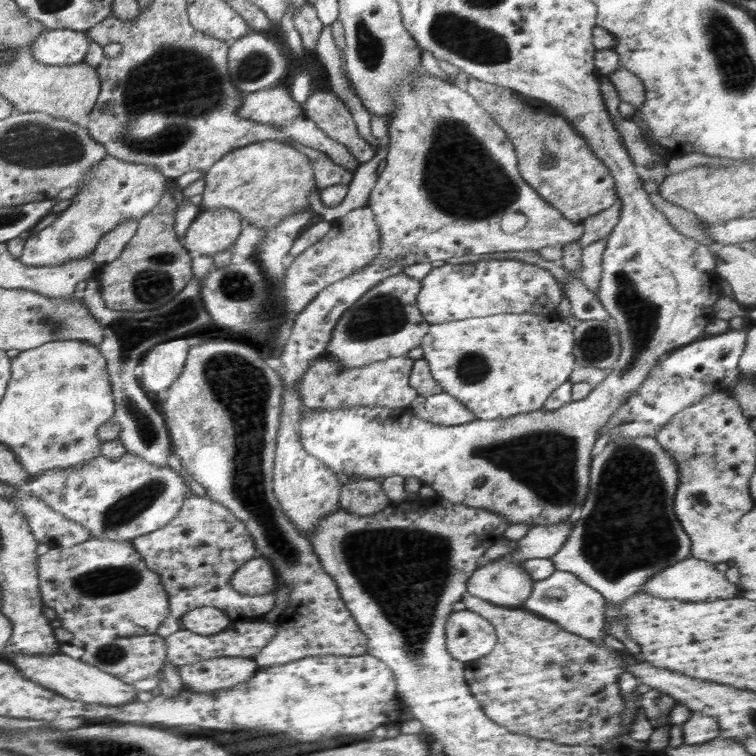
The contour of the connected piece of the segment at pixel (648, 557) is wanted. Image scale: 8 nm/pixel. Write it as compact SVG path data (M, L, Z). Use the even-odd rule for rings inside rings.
M642 436L638 438L617 438L614 442L608 444L606 448L602 449L600 454L597 454L592 459L589 493L587 494L580 510L577 512L572 532L566 539L564 546L562 546L554 556L549 557L549 559L554 563L557 570L571 572L572 574L576 573L576 576L580 578L581 581L584 581L586 584L592 586L592 588L598 590L600 594L603 594L607 602L611 602L611 604L624 602L631 594L637 592L642 586L642 582L644 582L644 580L638 580L636 584L620 584L620 582L622 582L620 578L622 578L624 574L628 574L630 570L636 570L636 568L658 566L658 564L660 564L660 568L666 568L674 563L683 561L689 556L689 550L691 547L690 537L684 532L684 529L682 529L682 526L675 515L674 495L677 491L678 479L679 472L676 461L671 457L670 453L667 453L667 450L664 450L662 446L659 445L659 442L655 437Z

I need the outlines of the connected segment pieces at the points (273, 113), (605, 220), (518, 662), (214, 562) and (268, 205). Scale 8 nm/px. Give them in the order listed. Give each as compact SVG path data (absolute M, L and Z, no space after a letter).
M281 83L269 89L245 93L237 114L246 120L255 120L279 128L287 126L302 115L301 105L291 97L286 85Z
M618 200L609 209L593 214L582 222L584 234L579 238L580 247L592 245L600 239L607 238L618 224L621 215L621 202Z
M474 595L462 598L461 602L466 609L486 618L497 634L497 643L493 649L486 656L467 663L464 669L465 681L471 693L490 720L510 733L552 740L558 744L602 746L619 736L620 720L625 711L619 678L627 670L623 655L631 654L611 650L604 644L565 631L557 623L522 607L503 607Z
M188 495L182 503L176 516L170 523L150 534L143 534L132 540L133 547L141 555L146 566L158 573L162 586L168 593L169 615L166 620L158 626L155 632L158 636L165 638L179 630L179 623L186 613L200 607L218 607L223 610L234 621L256 621L265 616L274 608L276 592L262 595L240 594L231 587L232 575L251 558L256 556L255 542L250 536L244 522L240 522L219 502L214 502L210 497Z
M261 140L230 151L210 167L203 179L205 188L201 193L201 211L230 208L240 214L243 224L251 224L264 231L274 228L283 218L309 208L308 196L317 188L310 159L293 146L277 140Z

